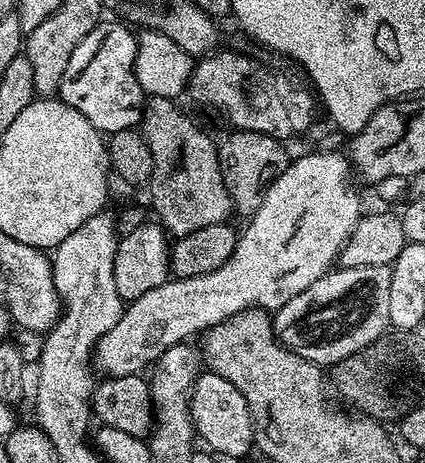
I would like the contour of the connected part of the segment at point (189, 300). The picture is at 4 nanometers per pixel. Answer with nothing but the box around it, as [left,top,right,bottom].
[92,151,364,379]

